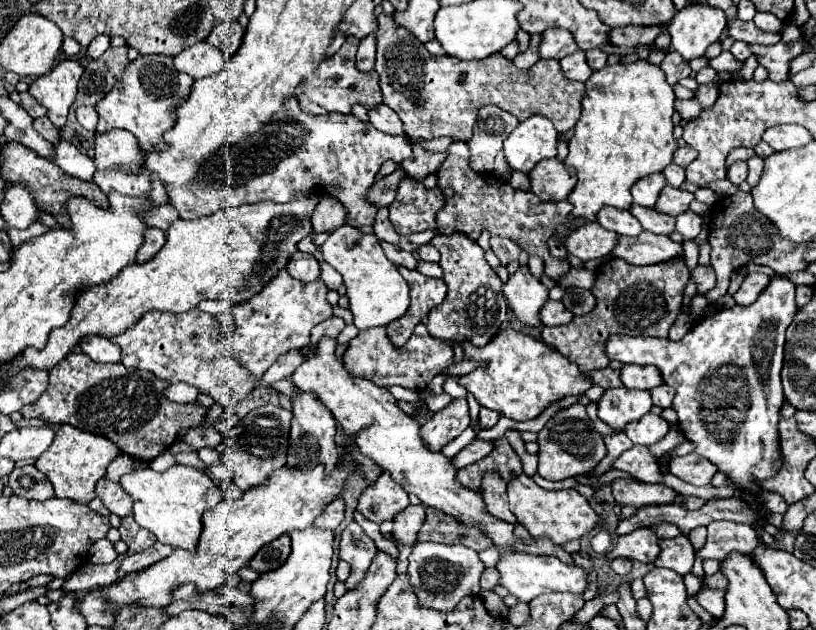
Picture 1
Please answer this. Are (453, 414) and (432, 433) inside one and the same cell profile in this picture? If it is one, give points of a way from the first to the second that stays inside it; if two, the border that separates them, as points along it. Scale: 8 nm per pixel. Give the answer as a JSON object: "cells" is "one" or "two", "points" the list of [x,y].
{"cells":"one","points":[[444,415],[436,434]]}

